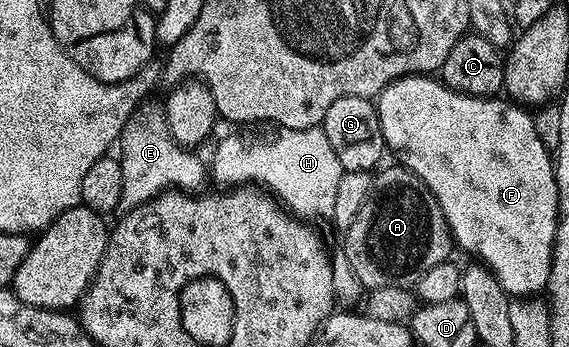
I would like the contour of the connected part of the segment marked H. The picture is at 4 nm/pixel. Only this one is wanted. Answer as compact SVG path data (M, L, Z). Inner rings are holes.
M321 126L306 129L280 129L276 135L262 139L245 139L242 135L228 135L216 147L210 173L220 187L244 187L251 183L272 194L293 217L313 219L312 217L331 218L334 199L338 196L338 179L344 170L341 160L326 138Z

